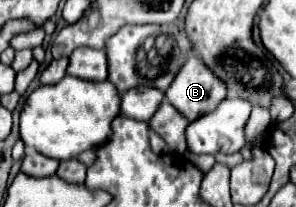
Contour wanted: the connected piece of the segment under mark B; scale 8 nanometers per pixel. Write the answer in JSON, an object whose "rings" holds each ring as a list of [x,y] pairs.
{"rings":[[[190,55],[184,67],[178,71],[172,87],[166,91],[166,99],[186,115],[188,121],[214,111],[214,107],[226,97],[226,85],[216,77],[198,57]]]}

